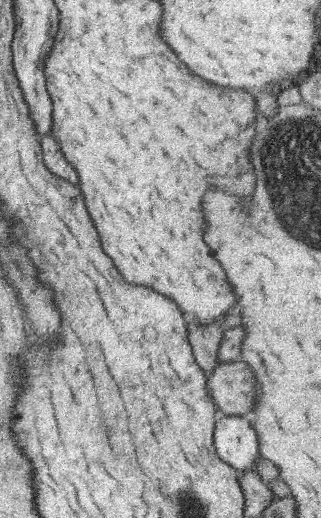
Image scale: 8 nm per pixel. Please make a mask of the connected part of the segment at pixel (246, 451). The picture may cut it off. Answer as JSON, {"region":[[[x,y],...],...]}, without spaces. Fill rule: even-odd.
{"region":[[[227,415],[225,418],[217,420],[214,426],[213,442],[218,457],[240,473],[255,468],[254,462],[260,456],[260,446],[255,429],[248,416]]]}

